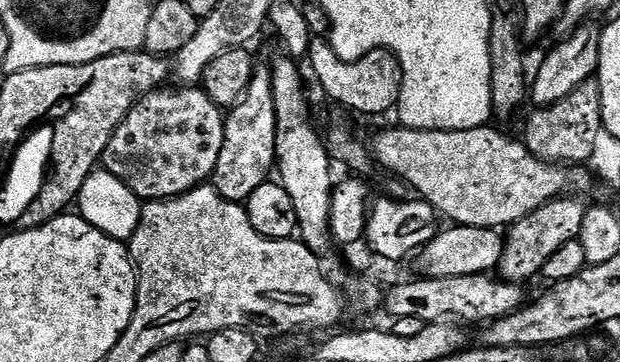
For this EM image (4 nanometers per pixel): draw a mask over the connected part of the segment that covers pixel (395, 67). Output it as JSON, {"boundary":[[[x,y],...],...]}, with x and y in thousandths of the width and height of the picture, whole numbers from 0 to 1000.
{"boundary":[[[515,97],[503,99],[498,127],[502,191],[515,235],[547,290],[573,312],[624,312],[639,298],[650,249],[650,188],[634,146],[605,135],[574,169],[552,169]]]}

